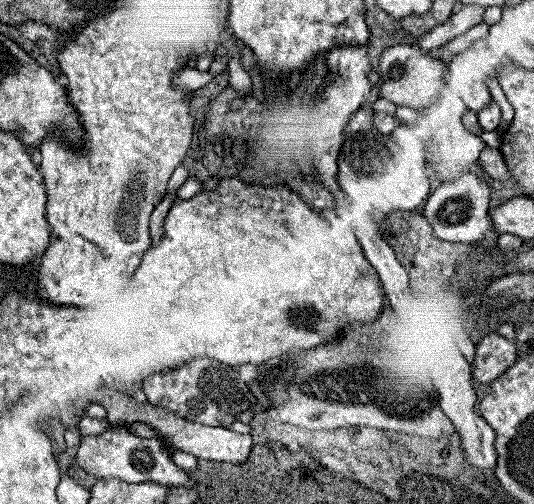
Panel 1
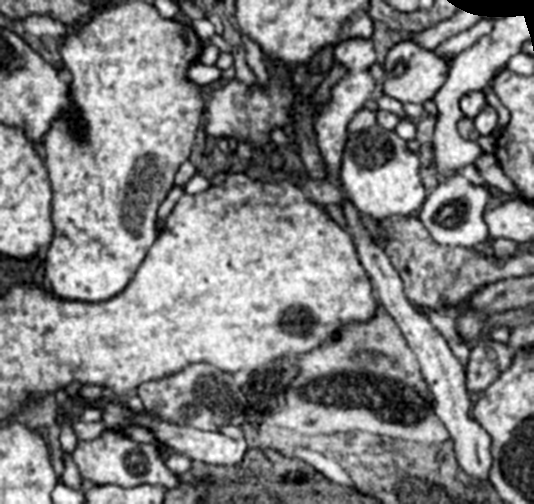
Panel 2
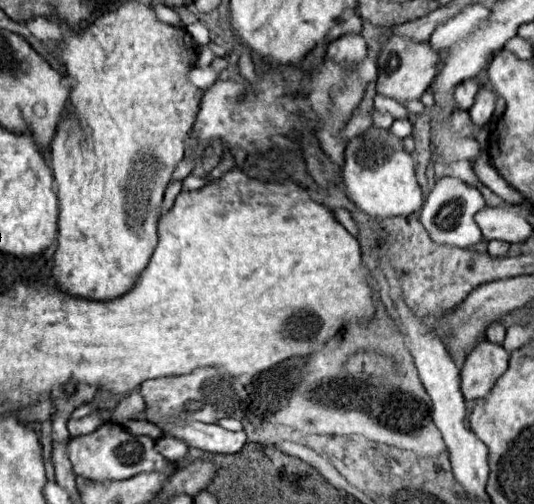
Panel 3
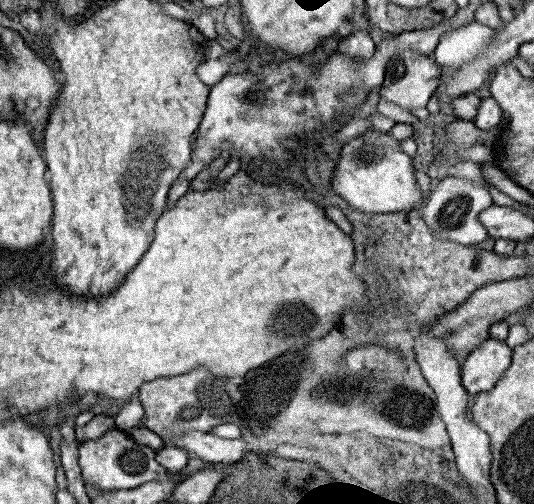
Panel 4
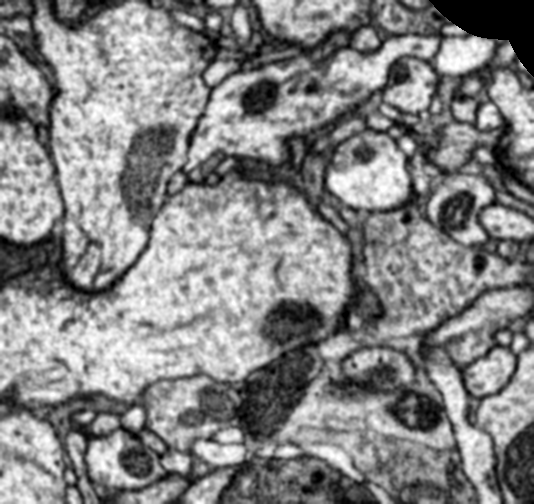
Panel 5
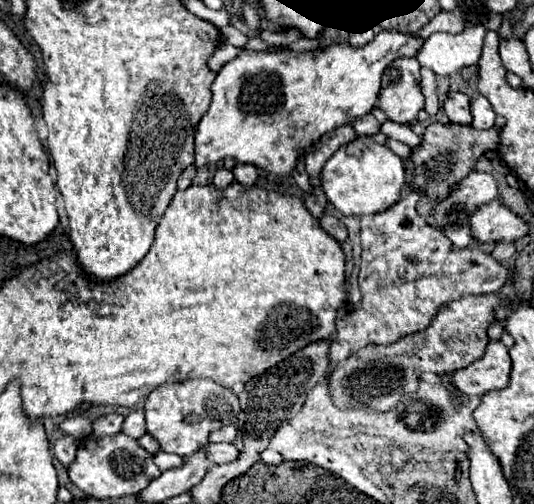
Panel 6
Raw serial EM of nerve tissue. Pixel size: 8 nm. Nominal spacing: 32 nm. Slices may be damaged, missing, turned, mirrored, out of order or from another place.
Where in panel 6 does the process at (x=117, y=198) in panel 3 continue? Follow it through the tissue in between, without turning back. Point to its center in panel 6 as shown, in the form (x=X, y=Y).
(x=128, y=79)

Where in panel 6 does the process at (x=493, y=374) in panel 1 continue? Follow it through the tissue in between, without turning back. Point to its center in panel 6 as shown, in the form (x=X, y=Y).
(x=490, y=373)

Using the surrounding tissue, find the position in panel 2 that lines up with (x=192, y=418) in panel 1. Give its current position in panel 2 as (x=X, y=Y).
(x=187, y=422)

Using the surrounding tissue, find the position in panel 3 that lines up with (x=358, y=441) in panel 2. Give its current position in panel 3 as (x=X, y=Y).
(x=354, y=445)

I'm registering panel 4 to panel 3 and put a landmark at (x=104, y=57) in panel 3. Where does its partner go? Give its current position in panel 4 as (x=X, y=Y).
(x=102, y=52)

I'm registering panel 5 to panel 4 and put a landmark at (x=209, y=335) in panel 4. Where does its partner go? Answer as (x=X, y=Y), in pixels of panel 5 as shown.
(x=208, y=338)

